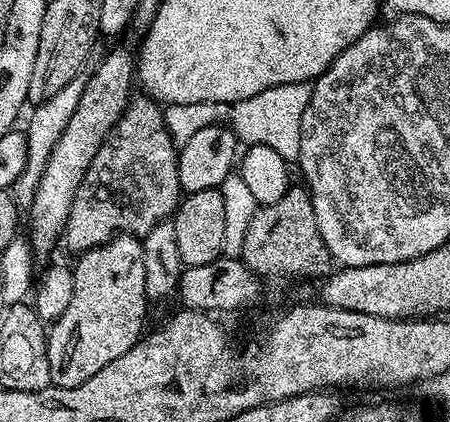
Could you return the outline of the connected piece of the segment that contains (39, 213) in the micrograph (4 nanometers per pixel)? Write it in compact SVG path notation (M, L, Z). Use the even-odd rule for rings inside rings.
M124 52L108 55L97 68L96 74L87 75L82 96L74 108L74 116L70 116L63 130L59 131L57 138L60 139L53 144L52 151L48 154L48 163L40 174L40 183L32 194L30 251L37 263L48 264L53 261L52 253L55 252L56 245L61 245L64 225L68 222L78 184L82 184L94 156L98 156L98 148L102 148L133 97L132 78L134 82L132 58Z

